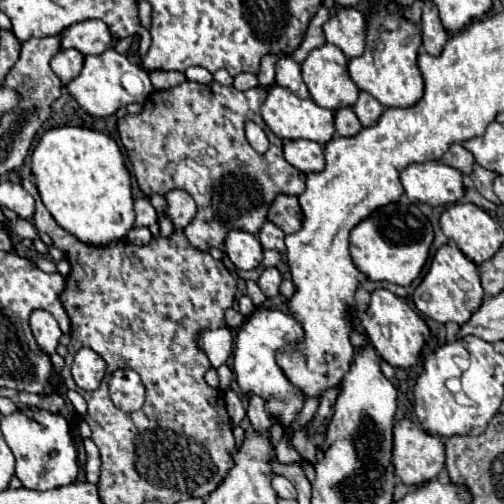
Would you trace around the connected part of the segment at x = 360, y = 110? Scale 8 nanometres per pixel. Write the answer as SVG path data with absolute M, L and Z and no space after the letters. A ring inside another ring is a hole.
M360 92L358 100L354 104L354 112L364 126L372 126L384 112L384 106L378 100L374 100L374 96L370 96L368 92Z

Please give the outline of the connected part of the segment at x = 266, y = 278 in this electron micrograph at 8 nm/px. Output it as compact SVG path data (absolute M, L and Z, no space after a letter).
M266 268L262 272L262 276L258 278L258 286L264 292L266 298L274 298L278 296L278 286L282 282L282 274L276 268Z

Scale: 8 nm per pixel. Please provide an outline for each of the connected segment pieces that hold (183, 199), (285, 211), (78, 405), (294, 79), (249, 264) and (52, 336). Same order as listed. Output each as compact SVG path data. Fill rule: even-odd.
M172 190L172 192L166 194L166 200L168 200L168 216L172 218L174 226L186 228L198 212L194 198L184 190Z
M278 194L270 204L268 222L276 224L284 234L294 234L302 226L302 210L296 196Z
M68 390L66 396L68 396L68 400L72 402L72 406L76 408L76 412L84 416L84 414L86 414L86 400L84 400L76 390Z
M280 58L276 64L276 84L286 86L288 90L292 90L294 94L298 94L300 98L308 98L310 92L302 80L300 74L300 64L296 64L292 58Z
M232 230L226 236L224 250L232 264L240 270L254 270L256 266L262 264L262 244L258 242L256 236L242 232L242 230Z
M34 310L30 316L30 328L36 344L44 354L54 354L58 348L58 340L62 336L58 322L46 310Z

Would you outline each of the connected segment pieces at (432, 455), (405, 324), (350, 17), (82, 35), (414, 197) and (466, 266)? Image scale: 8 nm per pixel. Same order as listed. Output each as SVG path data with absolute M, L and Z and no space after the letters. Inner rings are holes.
M410 418L394 426L394 468L404 484L434 480L444 468L444 442Z
M378 288L370 296L368 310L362 314L362 326L374 344L376 352L394 368L410 368L418 362L426 336L430 334L424 318L412 310L400 296L392 294L390 290Z
M342 8L322 26L326 42L338 46L346 58L360 56L364 52L364 14L356 8Z
M84 20L66 28L62 48L76 48L82 54L102 54L112 46L110 30L102 20Z
M442 162L410 164L400 174L406 196L412 202L426 202L430 206L454 204L464 196L462 172Z
M446 244L442 248L438 248L438 252L432 258L430 270L424 276L424 280L420 282L420 286L414 290L412 294L416 308L436 320L436 322L456 322L456 324L464 324L468 322L468 318L472 316L472 312L480 306L484 292L480 286L480 276L478 276L478 268L474 262L470 262L458 246L454 244ZM427 296L427 298L424 298Z

